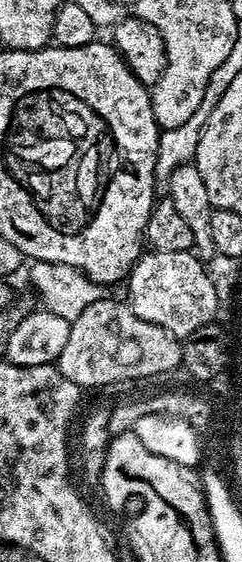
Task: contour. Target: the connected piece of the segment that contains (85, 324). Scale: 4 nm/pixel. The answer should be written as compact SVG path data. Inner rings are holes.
M102 299L91 303L79 319L69 323L67 344L55 364L64 377L81 386L82 390L113 385L116 381L157 377L181 365L182 342L163 327L139 319L132 307L121 301Z

